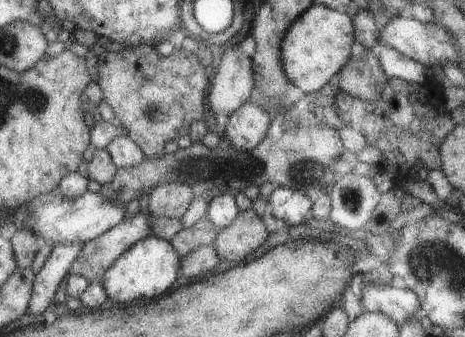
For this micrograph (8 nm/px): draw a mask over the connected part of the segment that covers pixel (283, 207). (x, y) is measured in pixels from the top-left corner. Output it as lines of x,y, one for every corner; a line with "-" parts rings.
283,186
276,187
267,201
269,212
290,226
303,224
313,205
306,193

